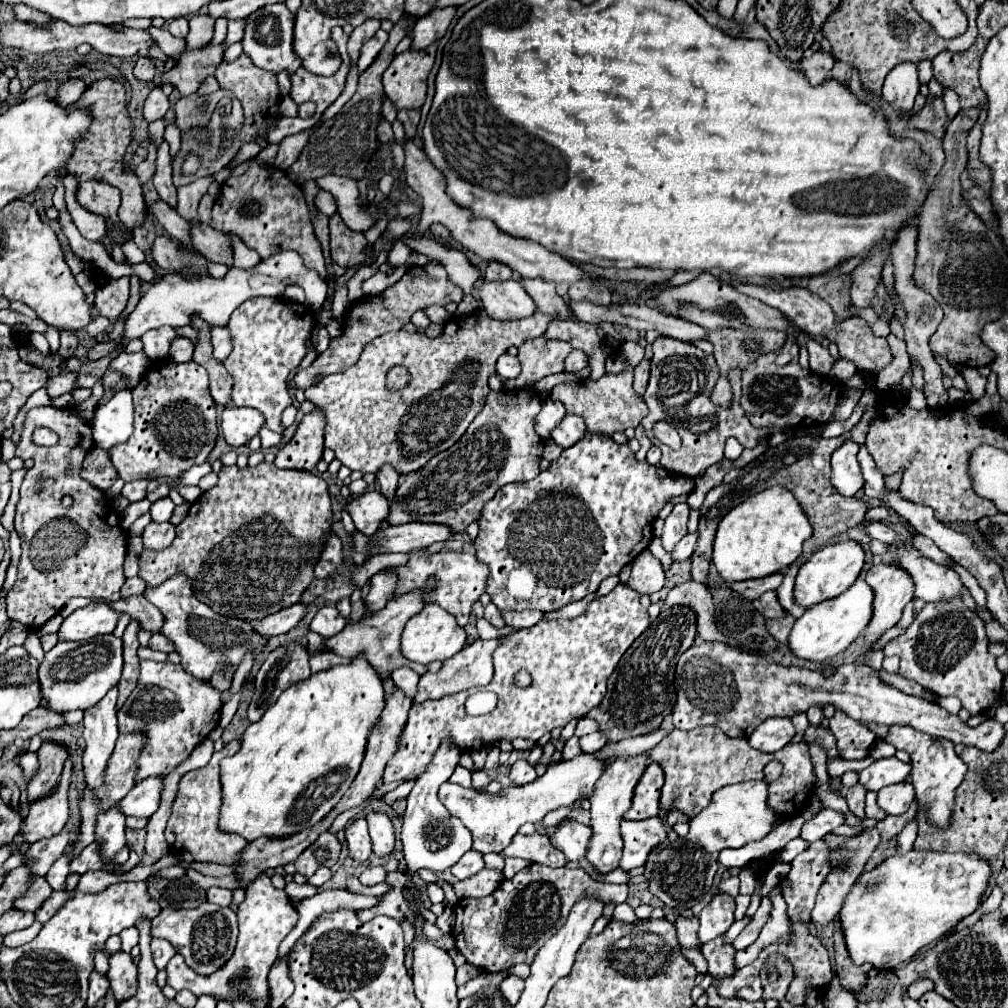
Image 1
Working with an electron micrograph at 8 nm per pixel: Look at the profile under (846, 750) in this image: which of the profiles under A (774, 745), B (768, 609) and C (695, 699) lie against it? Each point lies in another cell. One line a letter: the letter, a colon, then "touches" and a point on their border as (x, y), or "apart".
A: apart
B: apart
C: touches (848, 714)

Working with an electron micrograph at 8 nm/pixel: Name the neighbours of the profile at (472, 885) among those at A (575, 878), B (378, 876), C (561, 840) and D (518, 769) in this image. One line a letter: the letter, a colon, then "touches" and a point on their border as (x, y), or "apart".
A: touches (483, 896)
B: apart
C: apart
D: apart

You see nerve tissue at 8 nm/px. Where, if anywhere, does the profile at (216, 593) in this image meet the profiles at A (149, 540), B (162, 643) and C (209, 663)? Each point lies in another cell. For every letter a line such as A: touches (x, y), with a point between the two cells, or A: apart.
A: touches (166, 546)
B: apart
C: touches (200, 600)

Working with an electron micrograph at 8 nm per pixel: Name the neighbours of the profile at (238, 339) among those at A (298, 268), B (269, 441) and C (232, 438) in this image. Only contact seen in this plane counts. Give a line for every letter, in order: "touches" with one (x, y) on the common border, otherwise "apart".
A: touches (252, 298)
B: touches (272, 430)
C: touches (253, 408)

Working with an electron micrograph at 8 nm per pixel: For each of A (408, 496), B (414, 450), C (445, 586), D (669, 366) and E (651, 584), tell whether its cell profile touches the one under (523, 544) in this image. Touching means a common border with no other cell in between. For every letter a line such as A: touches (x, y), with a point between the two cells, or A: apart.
A: touches (485, 505)
B: apart
C: touches (487, 566)
D: touches (681, 475)
E: touches (637, 555)

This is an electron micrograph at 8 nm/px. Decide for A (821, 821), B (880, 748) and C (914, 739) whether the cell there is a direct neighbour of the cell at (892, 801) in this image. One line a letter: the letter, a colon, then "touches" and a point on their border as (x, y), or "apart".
A: apart
B: apart
C: touches (914, 790)

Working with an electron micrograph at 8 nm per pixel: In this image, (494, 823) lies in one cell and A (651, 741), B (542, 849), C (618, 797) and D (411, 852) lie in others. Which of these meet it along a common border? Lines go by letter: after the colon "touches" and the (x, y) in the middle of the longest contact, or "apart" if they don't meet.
A: touches (599, 758)
B: touches (509, 843)
C: touches (597, 780)
D: touches (453, 815)

